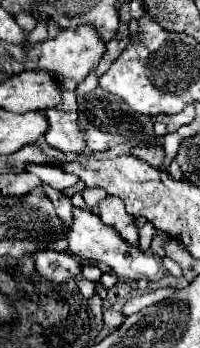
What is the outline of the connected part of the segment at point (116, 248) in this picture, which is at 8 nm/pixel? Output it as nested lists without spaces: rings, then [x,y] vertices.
[[[74,209],[74,223],[68,233],[68,251],[84,261],[94,261],[98,265],[108,267],[114,275],[126,281],[138,281],[138,279],[160,281],[166,275],[162,259],[156,253],[152,253],[152,249],[142,251],[140,245],[130,245],[118,235],[114,227],[104,225],[100,217],[88,209]]]

